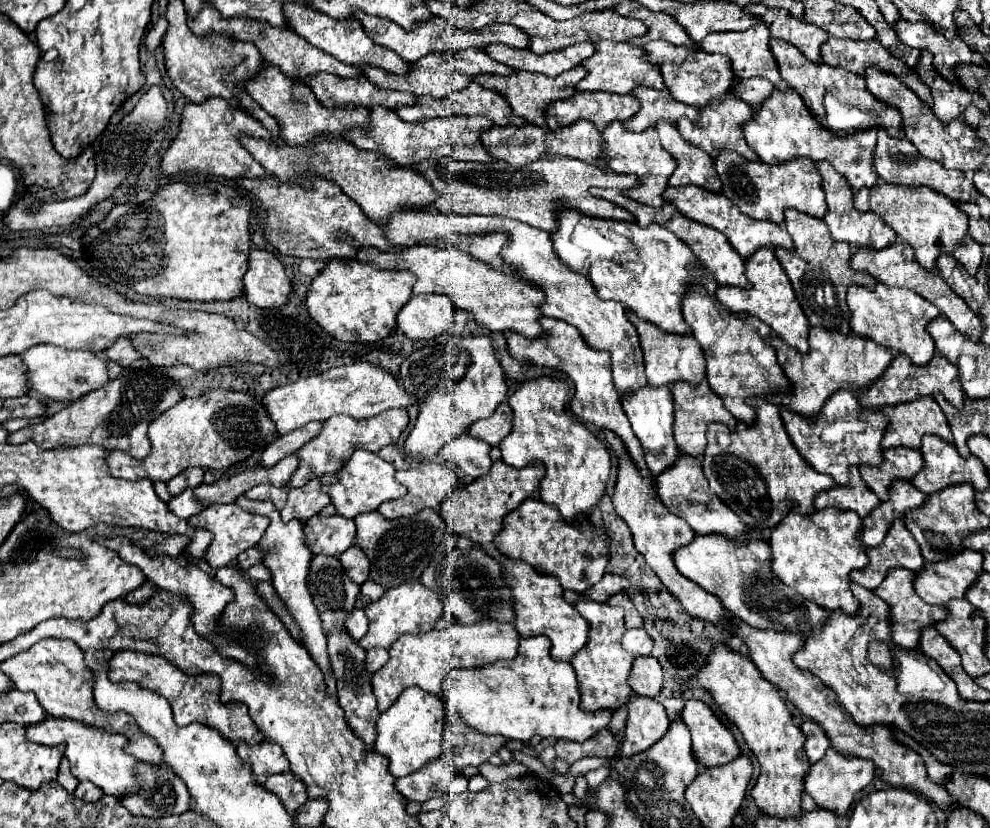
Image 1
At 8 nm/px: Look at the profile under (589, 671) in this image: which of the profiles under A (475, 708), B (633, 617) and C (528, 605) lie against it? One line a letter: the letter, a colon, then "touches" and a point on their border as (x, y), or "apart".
A: touches (579, 694)
B: touches (623, 612)
C: touches (588, 630)

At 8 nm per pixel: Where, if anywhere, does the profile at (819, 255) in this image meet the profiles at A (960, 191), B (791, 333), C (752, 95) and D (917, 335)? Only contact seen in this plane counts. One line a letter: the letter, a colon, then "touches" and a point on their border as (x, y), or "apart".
A: apart
B: touches (792, 288)
C: apart
D: touches (847, 302)

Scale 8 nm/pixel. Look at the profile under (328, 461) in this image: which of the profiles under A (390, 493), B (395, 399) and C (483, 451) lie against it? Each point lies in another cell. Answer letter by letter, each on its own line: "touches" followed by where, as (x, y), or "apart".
A: touches (352, 454)
B: touches (363, 418)
C: apart

